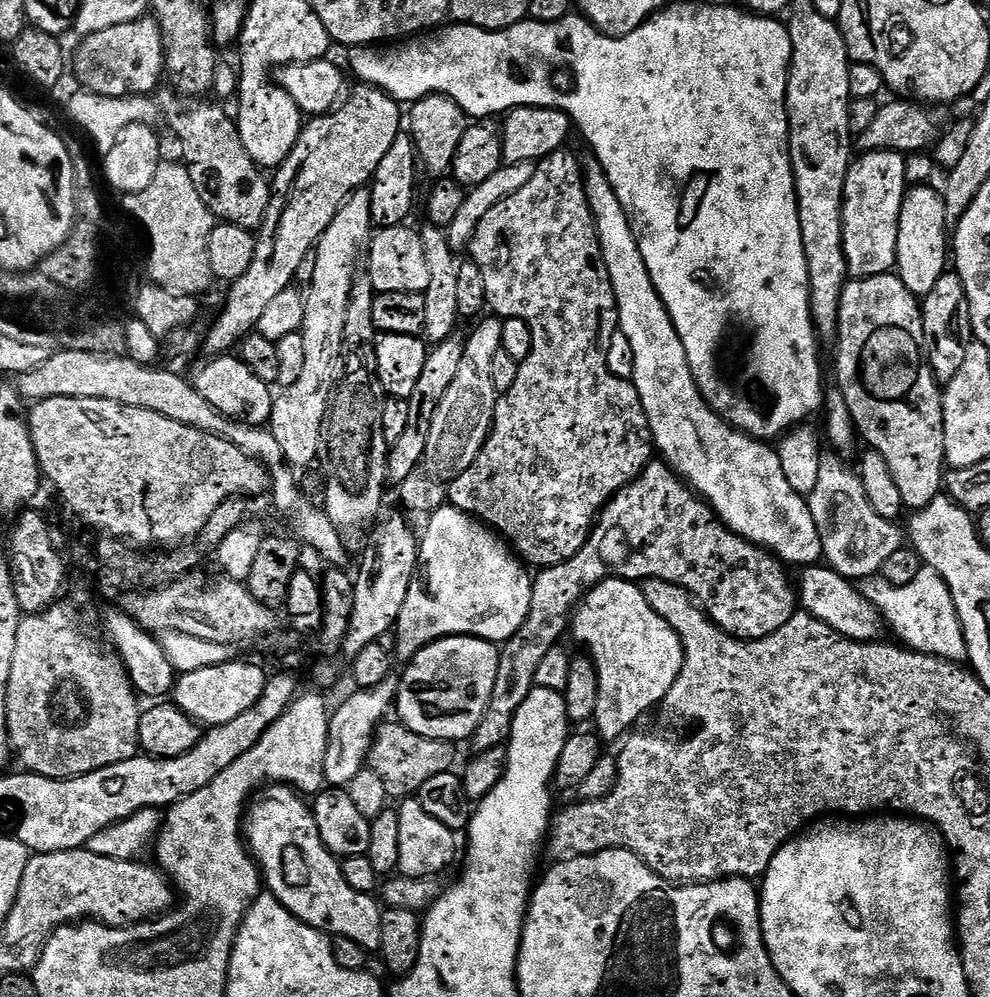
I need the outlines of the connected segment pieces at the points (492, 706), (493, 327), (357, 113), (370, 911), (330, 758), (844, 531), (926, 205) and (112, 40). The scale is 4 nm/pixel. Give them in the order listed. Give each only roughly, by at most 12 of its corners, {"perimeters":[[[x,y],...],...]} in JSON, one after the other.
{"perimeters":[[[663,459],[539,569],[499,645],[471,751],[507,745],[538,665],[604,580],[684,588],[761,640],[798,610],[785,565]],[[502,323],[467,333],[426,438],[422,468],[451,482],[492,433],[490,374]],[[381,88],[301,127],[254,262],[202,340],[231,353],[401,139]],[[265,787],[242,839],[263,887],[379,953],[381,901],[346,884],[309,801]],[[397,681],[353,691],[328,718],[325,785],[366,767]],[[821,453],[806,499],[825,563],[847,580],[879,575],[906,546],[859,475]],[[904,193],[895,275],[918,298],[949,267],[944,197]],[[155,19],[79,41],[70,72],[85,92],[148,96],[161,87]]]}

